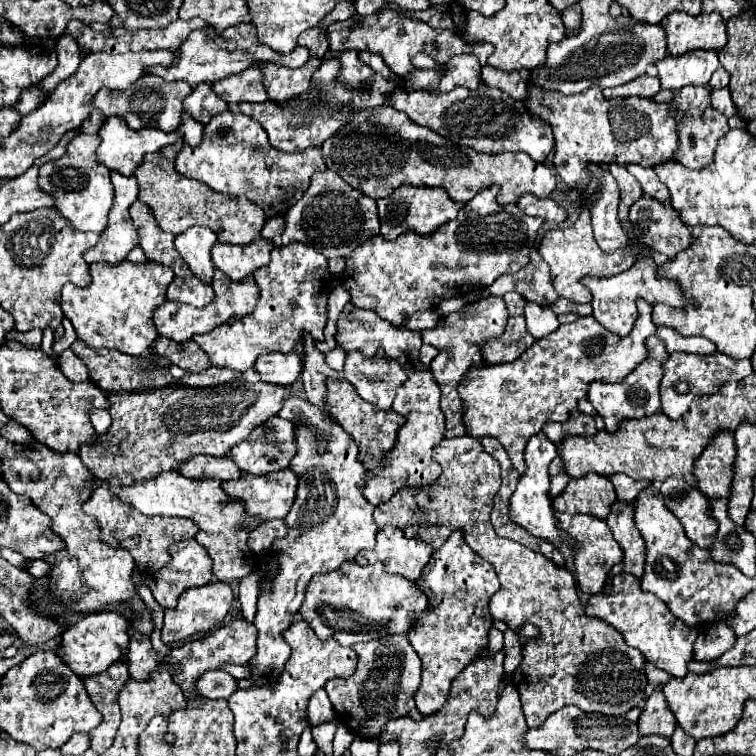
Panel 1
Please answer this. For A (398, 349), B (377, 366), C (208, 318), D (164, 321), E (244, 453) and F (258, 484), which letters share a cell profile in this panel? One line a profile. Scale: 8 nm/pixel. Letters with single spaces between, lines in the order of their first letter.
A
B
C D
E
F

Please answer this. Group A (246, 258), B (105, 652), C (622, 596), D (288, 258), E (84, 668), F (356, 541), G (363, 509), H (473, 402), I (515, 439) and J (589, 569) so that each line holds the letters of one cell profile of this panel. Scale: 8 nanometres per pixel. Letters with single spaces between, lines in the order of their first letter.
A
B E
C
D
F G
H I
J

